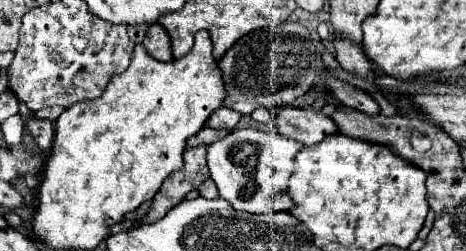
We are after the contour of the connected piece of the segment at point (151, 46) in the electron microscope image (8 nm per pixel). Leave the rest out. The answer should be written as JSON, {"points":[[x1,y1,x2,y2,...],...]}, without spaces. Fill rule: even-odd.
{"points":[[155,24,149,28,145,40,143,40,143,46,147,50,147,54,159,62,169,62,173,56,171,56,171,40,165,32,163,26]]}

